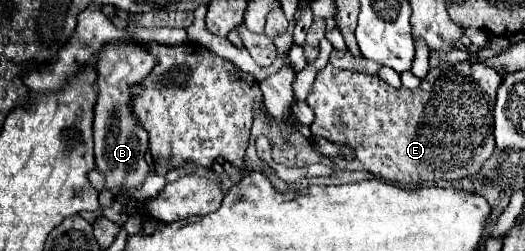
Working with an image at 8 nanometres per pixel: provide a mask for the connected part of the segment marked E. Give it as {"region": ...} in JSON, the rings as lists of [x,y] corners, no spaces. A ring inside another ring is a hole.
{"region":[[[462,61],[462,63],[456,63],[456,65],[450,65],[450,63],[444,63],[444,65],[440,65],[440,67],[436,67],[436,69],[430,69],[428,71],[428,75],[426,75],[426,79],[422,79],[422,87],[418,87],[418,89],[406,89],[406,87],[402,87],[402,89],[394,89],[394,87],[390,87],[390,85],[386,85],[386,81],[382,81],[380,77],[376,77],[376,75],[366,75],[366,73],[358,73],[358,71],[348,71],[348,69],[336,69],[336,67],[332,67],[332,65],[326,65],[318,75],[316,75],[316,81],[314,81],[314,85],[312,85],[312,91],[308,93],[308,97],[306,97],[306,103],[312,107],[312,111],[314,111],[314,115],[316,115],[316,119],[314,119],[314,123],[310,125],[310,129],[312,129],[312,137],[310,137],[310,141],[314,139],[314,137],[326,137],[326,139],[332,139],[334,143],[344,143],[344,145],[350,145],[350,147],[354,147],[354,151],[356,151],[356,159],[354,161],[344,161],[344,159],[334,159],[334,163],[336,163],[336,167],[340,167],[340,169],[352,169],[352,171],[370,171],[372,175],[376,175],[376,177],[382,177],[384,181],[392,181],[392,183],[410,183],[410,185],[436,185],[436,183],[446,183],[446,181],[456,181],[456,179],[464,179],[464,177],[468,177],[468,175],[476,175],[478,171],[480,171],[480,167],[482,167],[482,163],[492,155],[492,151],[494,151],[494,103],[496,103],[496,89],[498,89],[498,85],[502,83],[502,77],[492,69],[492,67],[484,67],[484,65],[480,65],[480,63],[468,63],[468,61]]]}

